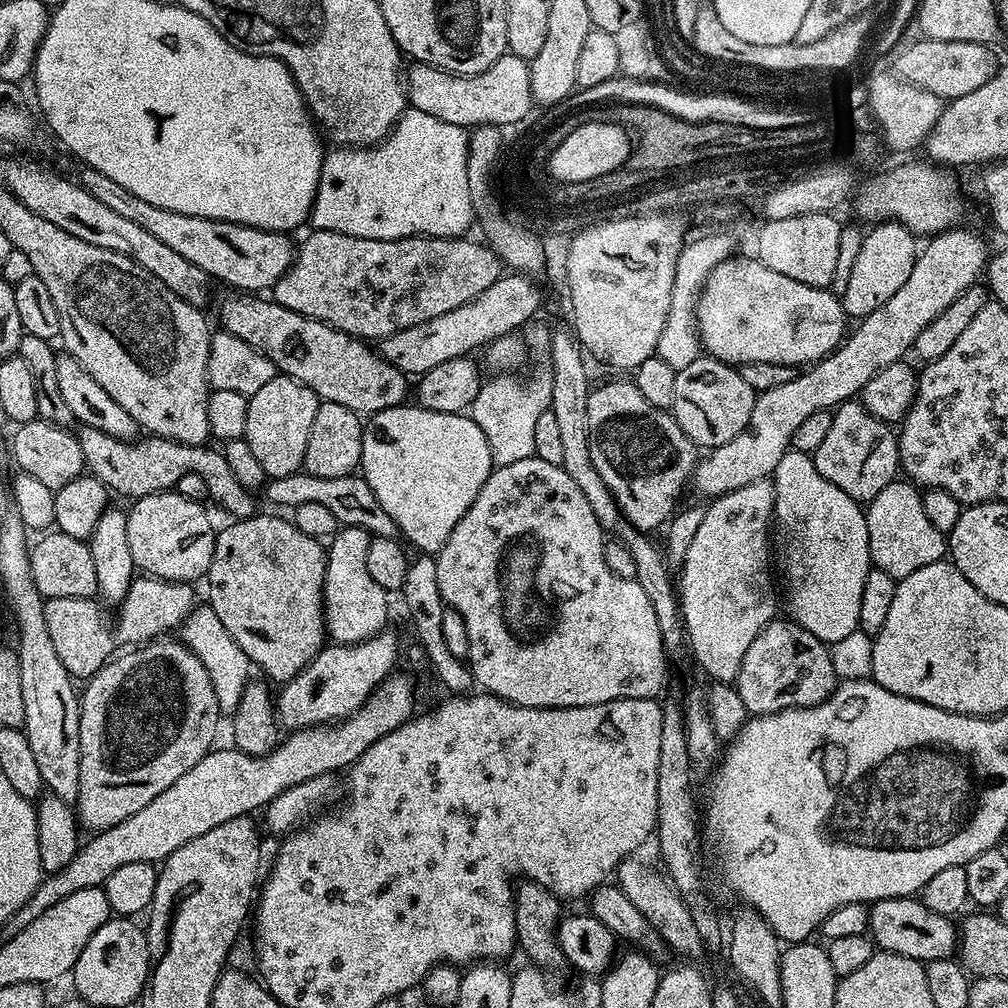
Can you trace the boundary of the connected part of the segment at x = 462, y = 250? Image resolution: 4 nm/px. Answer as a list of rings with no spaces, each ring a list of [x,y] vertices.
[[[319,230],[309,231],[305,238],[294,252],[292,265],[286,270],[282,278],[270,290],[271,299],[277,304],[286,306],[286,310],[294,310],[303,316],[314,318],[323,324],[329,324],[332,328],[342,330],[351,336],[359,336],[368,342],[379,342],[384,337],[394,334],[398,330],[406,330],[406,326],[418,326],[418,322],[430,322],[430,318],[438,318],[440,314],[446,314],[448,310],[454,310],[466,302],[470,302],[482,290],[490,287],[498,277],[502,275],[502,261],[487,243],[475,244],[469,238],[449,238],[446,236],[407,236],[401,240],[375,240],[374,238],[354,238],[337,232],[321,232]]]

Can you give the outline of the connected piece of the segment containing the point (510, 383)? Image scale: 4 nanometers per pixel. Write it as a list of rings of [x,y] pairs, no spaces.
[[[544,366],[538,374],[526,380],[518,377],[513,373],[499,373],[489,381],[483,381],[470,409],[473,422],[486,436],[493,465],[497,467],[535,455],[534,425],[539,415],[549,411],[552,405],[553,384],[549,367]]]

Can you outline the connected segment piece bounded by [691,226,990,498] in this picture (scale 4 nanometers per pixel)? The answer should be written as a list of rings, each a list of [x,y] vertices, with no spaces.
[[[963,226],[941,232],[931,237],[925,244],[928,245],[925,248],[923,245],[919,249],[914,270],[910,270],[910,278],[906,278],[906,283],[898,290],[898,294],[894,294],[894,298],[886,301],[886,306],[878,306],[874,314],[863,317],[857,323],[860,325],[853,332],[851,329],[847,333],[844,343],[823,360],[817,360],[815,364],[797,371],[796,376],[790,378],[790,382],[782,382],[774,386],[774,390],[766,390],[757,395],[750,430],[745,430],[742,434],[738,434],[738,438],[730,438],[730,442],[711,449],[705,455],[708,457],[705,460],[703,457],[697,463],[696,471],[692,473],[691,478],[694,488],[696,484],[697,490],[702,495],[715,498],[726,495],[730,490],[738,490],[750,482],[769,479],[775,472],[778,462],[782,462],[782,458],[789,452],[794,430],[798,430],[798,426],[802,426],[802,422],[806,422],[810,414],[835,409],[837,404],[859,397],[864,391],[866,382],[870,382],[874,374],[878,374],[894,362],[905,359],[912,352],[912,344],[918,338],[918,334],[922,334],[922,330],[926,330],[926,326],[930,326],[930,322],[934,322],[934,318],[938,318],[938,314],[942,314],[942,310],[946,310],[946,306],[954,302],[954,298],[967,292],[985,275],[990,259],[988,244],[982,237],[967,232]]]

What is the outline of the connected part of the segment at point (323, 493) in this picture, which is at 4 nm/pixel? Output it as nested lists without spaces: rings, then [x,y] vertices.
[[[301,470],[294,474],[269,479],[266,484],[267,492],[269,502],[281,504],[285,510],[297,508],[305,502],[318,502],[318,506],[326,506],[326,510],[330,510],[330,514],[334,514],[337,525],[345,528],[361,528],[366,530],[371,537],[391,536],[396,538],[400,536],[394,518],[390,518],[390,514],[386,514],[386,510],[382,510],[382,502],[378,502],[378,498],[374,498],[374,490],[370,490],[370,486],[360,474],[342,478],[318,478],[314,474]]]

